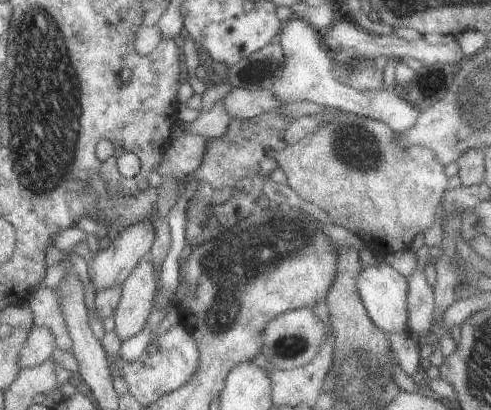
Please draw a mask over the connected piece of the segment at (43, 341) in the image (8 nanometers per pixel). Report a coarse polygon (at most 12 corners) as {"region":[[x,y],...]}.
{"region":[[30,327],[18,353],[18,369],[51,357],[54,337],[46,327]]}

